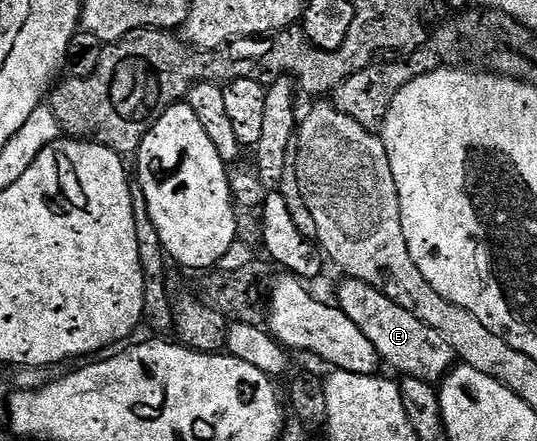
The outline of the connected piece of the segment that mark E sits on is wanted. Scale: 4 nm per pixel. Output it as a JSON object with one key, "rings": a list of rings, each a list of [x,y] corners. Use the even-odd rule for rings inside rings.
{"rings":[[[343,277],[341,281],[342,283],[338,286],[336,304],[344,312],[344,316],[348,316],[348,320],[352,320],[352,324],[356,324],[356,328],[360,328],[360,332],[364,332],[364,336],[368,336],[372,348],[376,348],[379,359],[385,365],[387,362],[392,369],[399,370],[399,375],[424,380],[431,384],[441,383],[442,379],[454,369],[456,359],[452,348],[448,348],[447,342],[433,328],[428,328],[428,324],[420,324],[420,320],[416,320],[416,316],[412,316],[412,312],[404,312],[404,308],[400,308],[400,304],[392,304],[392,300],[388,300],[376,288],[364,284],[364,280]]]}

